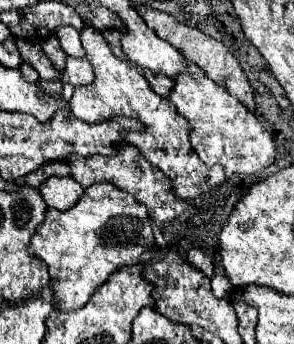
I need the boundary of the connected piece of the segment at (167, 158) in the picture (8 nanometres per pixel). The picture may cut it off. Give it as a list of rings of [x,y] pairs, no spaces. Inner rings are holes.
[[[83,24],[81,30],[81,44],[87,52],[87,60],[93,64],[95,80],[89,86],[75,88],[75,94],[69,100],[71,112],[89,124],[101,122],[111,116],[125,116],[135,118],[145,124],[143,132],[125,132],[127,144],[133,144],[155,168],[159,168],[173,186],[173,192],[177,198],[193,200],[197,196],[207,194],[209,190],[219,188],[225,182],[225,174],[221,166],[207,167],[205,184],[199,186],[199,158],[195,156],[195,150],[191,148],[187,140],[187,122],[183,122],[181,116],[175,116],[175,108],[171,108],[171,102],[167,98],[161,98],[151,90],[145,76],[137,72],[137,68],[129,60],[117,58],[105,38],[91,26]]]

